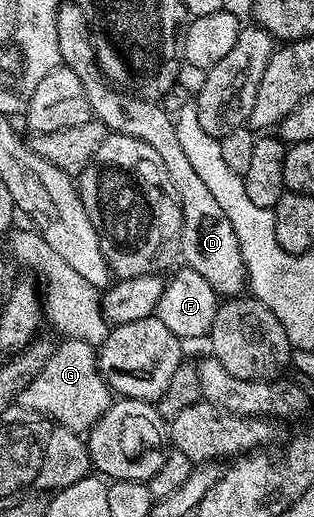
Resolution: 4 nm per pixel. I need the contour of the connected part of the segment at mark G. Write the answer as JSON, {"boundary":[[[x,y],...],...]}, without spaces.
{"boundary":[[[85,338],[59,341],[54,355],[40,368],[36,380],[20,395],[21,409],[32,410],[75,432],[86,432],[95,426],[100,416],[108,412],[111,401],[112,391],[98,370],[95,347],[89,346]]]}

